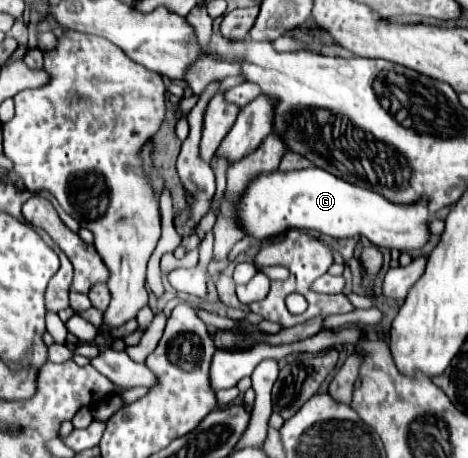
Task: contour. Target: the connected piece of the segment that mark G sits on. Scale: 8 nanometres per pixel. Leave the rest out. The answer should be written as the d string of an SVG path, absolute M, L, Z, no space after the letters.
M310 167L310 169L300 169L300 171L274 171L274 173L264 173L254 177L248 187L242 191L238 201L234 203L236 209L236 221L238 227L246 237L256 237L256 239L272 239L276 235L282 235L290 229L306 229L306 231L320 231L330 237L342 239L342 237L352 237L352 235L366 235L372 245L376 247L392 247L398 251L410 251L410 249L422 249L424 243L428 241L428 209L426 203L418 205L394 205L386 201L380 193L362 189L356 185L350 185L328 171L320 167Z

